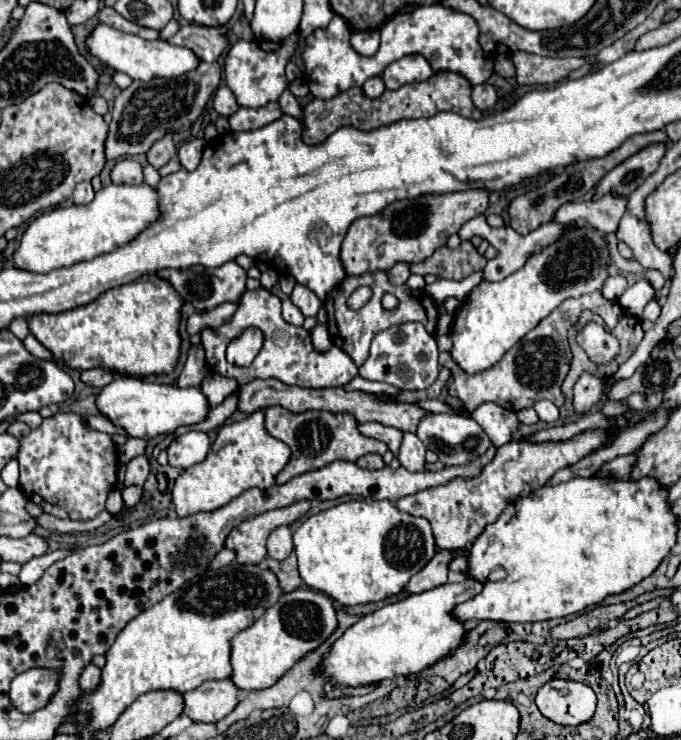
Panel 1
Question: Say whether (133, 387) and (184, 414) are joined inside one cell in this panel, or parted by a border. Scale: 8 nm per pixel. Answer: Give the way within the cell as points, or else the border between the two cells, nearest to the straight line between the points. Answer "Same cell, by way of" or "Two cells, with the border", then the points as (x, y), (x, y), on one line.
Same cell, by way of (159, 405)

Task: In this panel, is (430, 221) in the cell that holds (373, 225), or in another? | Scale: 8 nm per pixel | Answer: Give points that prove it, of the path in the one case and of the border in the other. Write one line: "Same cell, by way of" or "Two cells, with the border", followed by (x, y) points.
Same cell, by way of (402, 217)

